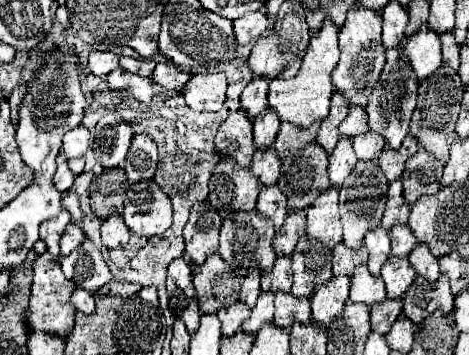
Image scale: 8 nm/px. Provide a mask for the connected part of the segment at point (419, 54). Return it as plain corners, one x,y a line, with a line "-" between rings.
422,26
416,34
412,34
402,50
404,50
404,56
408,58
408,64
412,66
412,72
416,74
418,82
426,80
442,64
440,36
436,32
432,32
428,26

